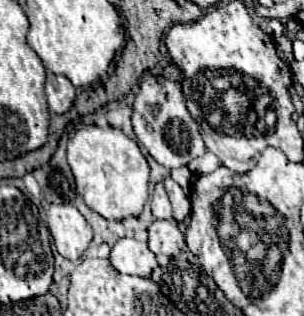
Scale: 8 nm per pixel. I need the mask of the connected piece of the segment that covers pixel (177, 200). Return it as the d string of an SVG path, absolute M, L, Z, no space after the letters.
M170 177L164 181L164 187L166 187L166 193L170 197L170 203L174 207L174 219L180 223L188 217L190 213L190 197L186 193L182 193L180 185L176 181L172 181Z

